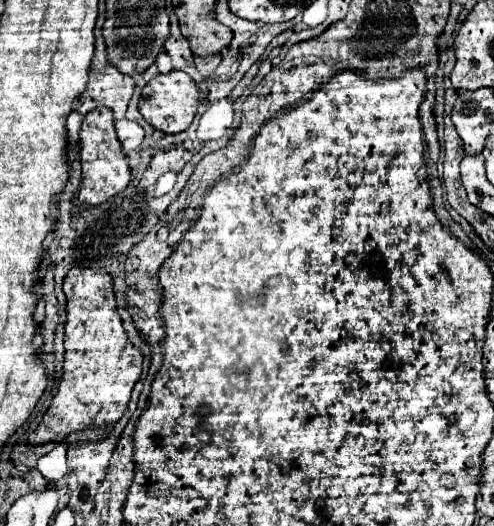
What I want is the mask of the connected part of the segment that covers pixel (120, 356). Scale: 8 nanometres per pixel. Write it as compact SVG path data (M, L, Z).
M74 266L64 278L64 294L68 298L64 374L48 412L30 434L28 444L66 442L72 432L80 432L92 424L106 424L112 428L124 414L130 392L142 372L142 352L128 342L116 308L112 276L106 270Z

